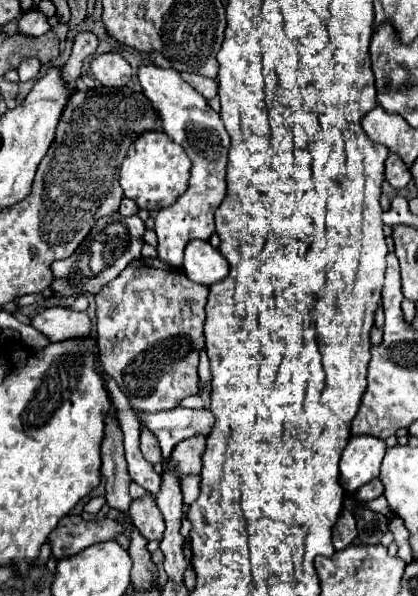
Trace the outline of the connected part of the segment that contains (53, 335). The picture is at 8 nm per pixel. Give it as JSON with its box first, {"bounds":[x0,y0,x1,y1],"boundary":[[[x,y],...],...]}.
{"bounds":[32,307,92,341],"boundary":[[[50,307],[32,319],[32,325],[40,333],[48,333],[50,341],[84,339],[92,333],[92,321],[86,311],[74,311],[70,307]]]}

